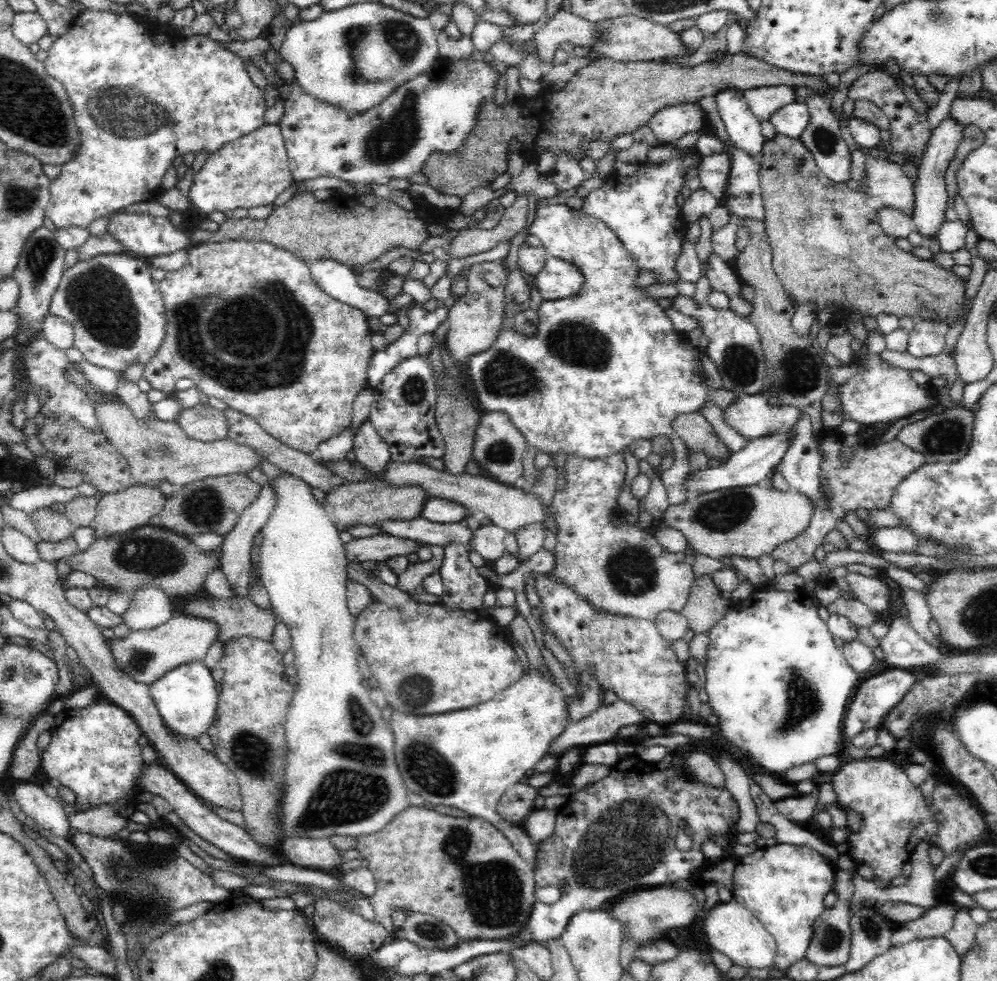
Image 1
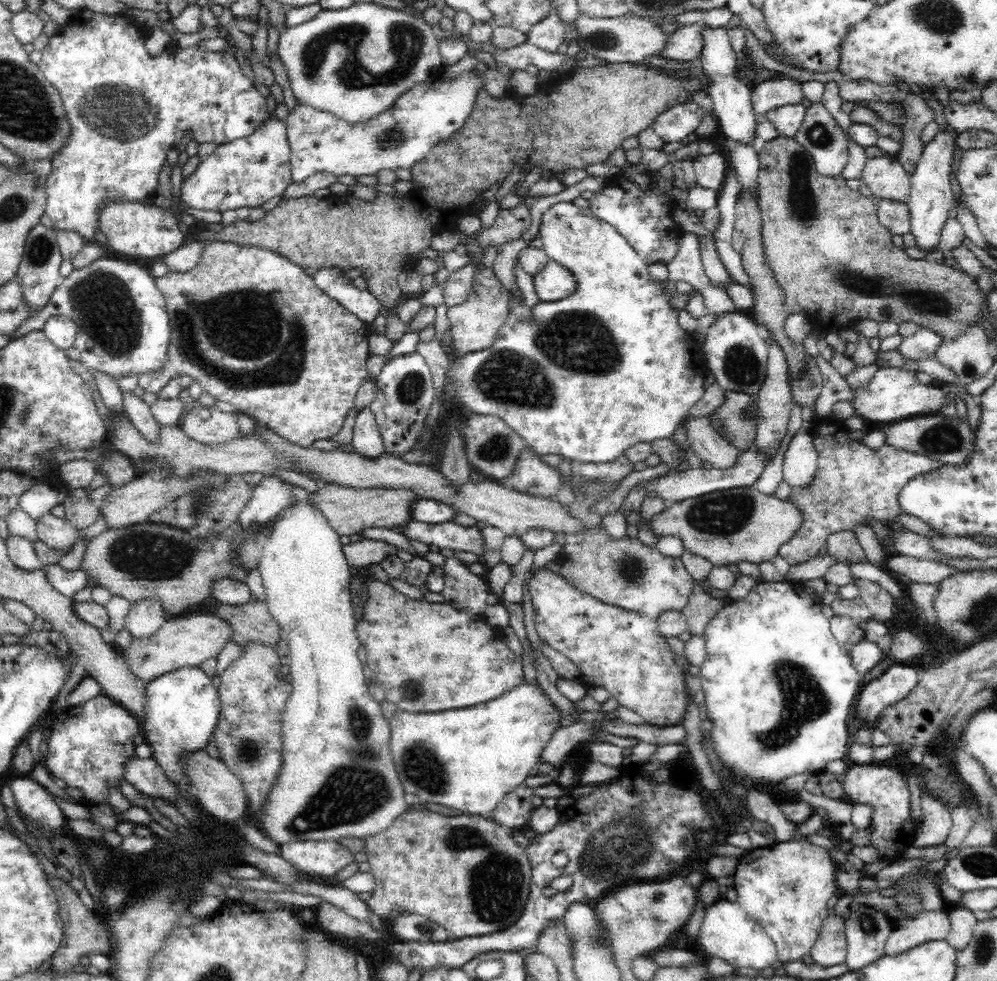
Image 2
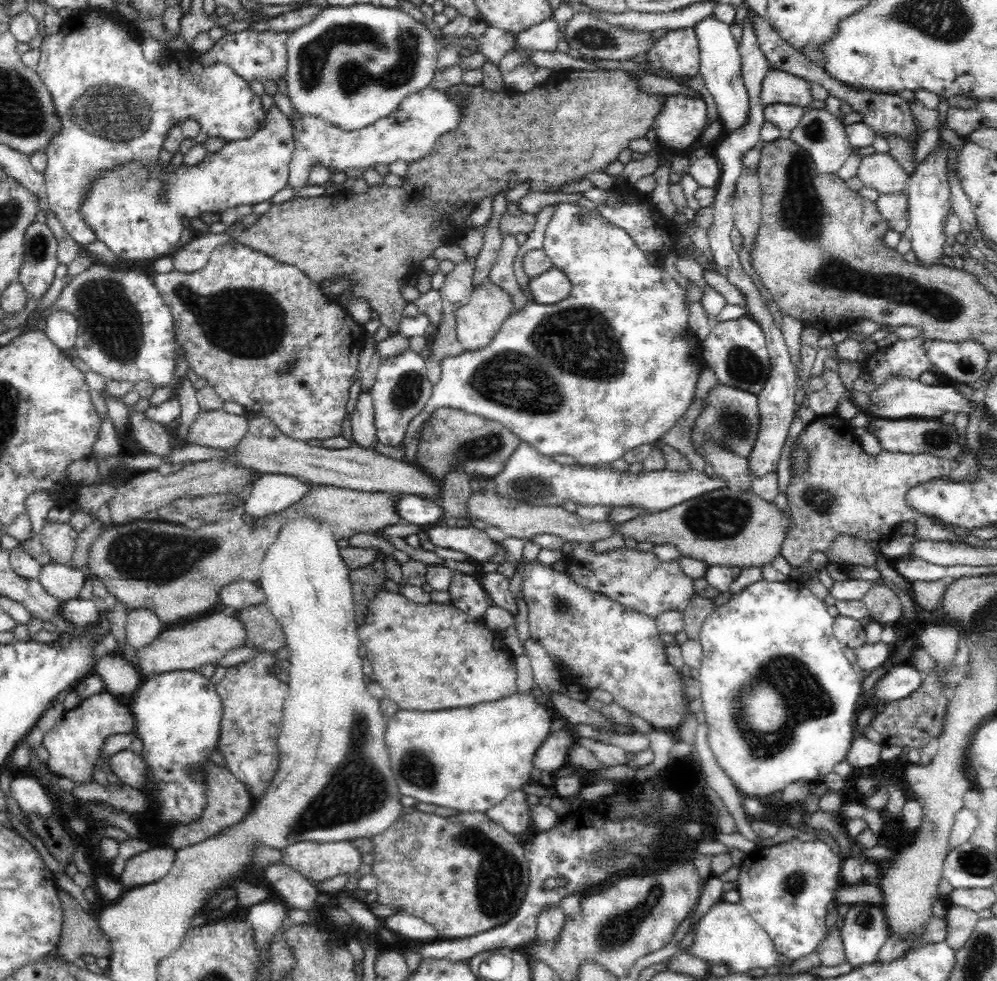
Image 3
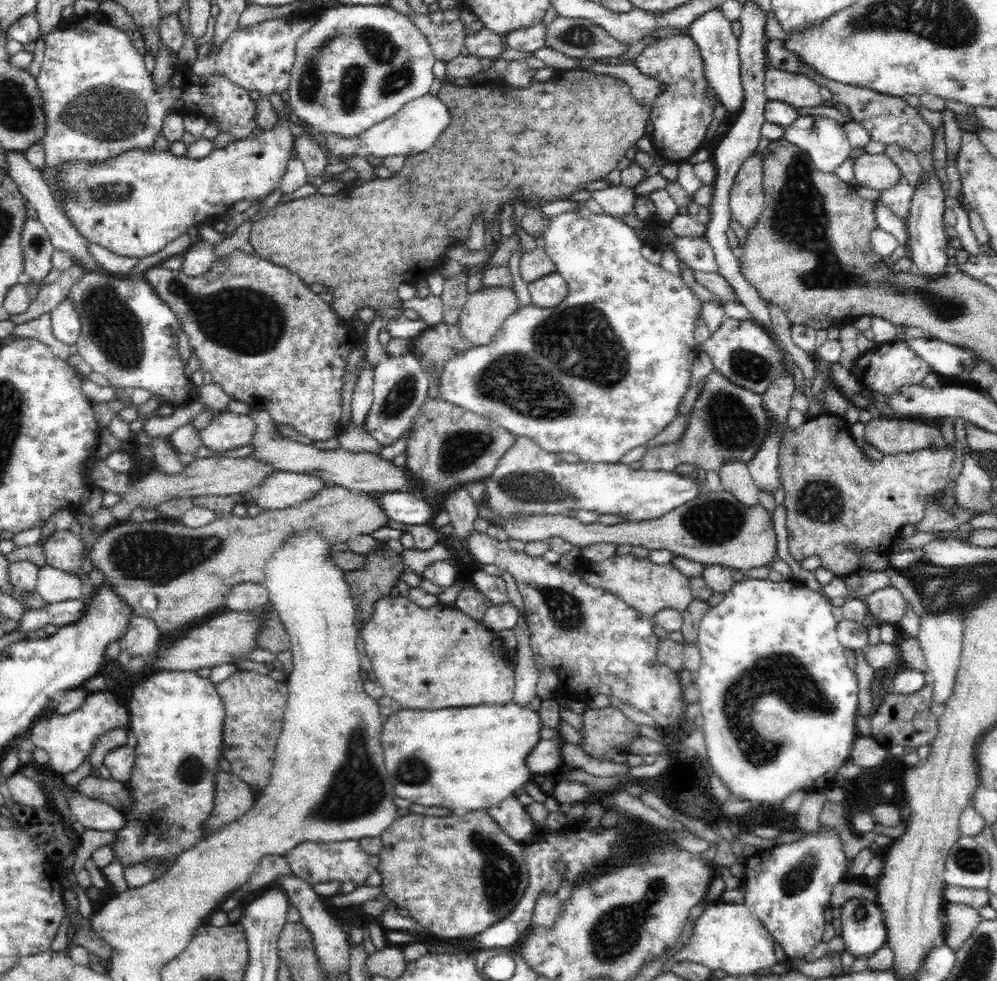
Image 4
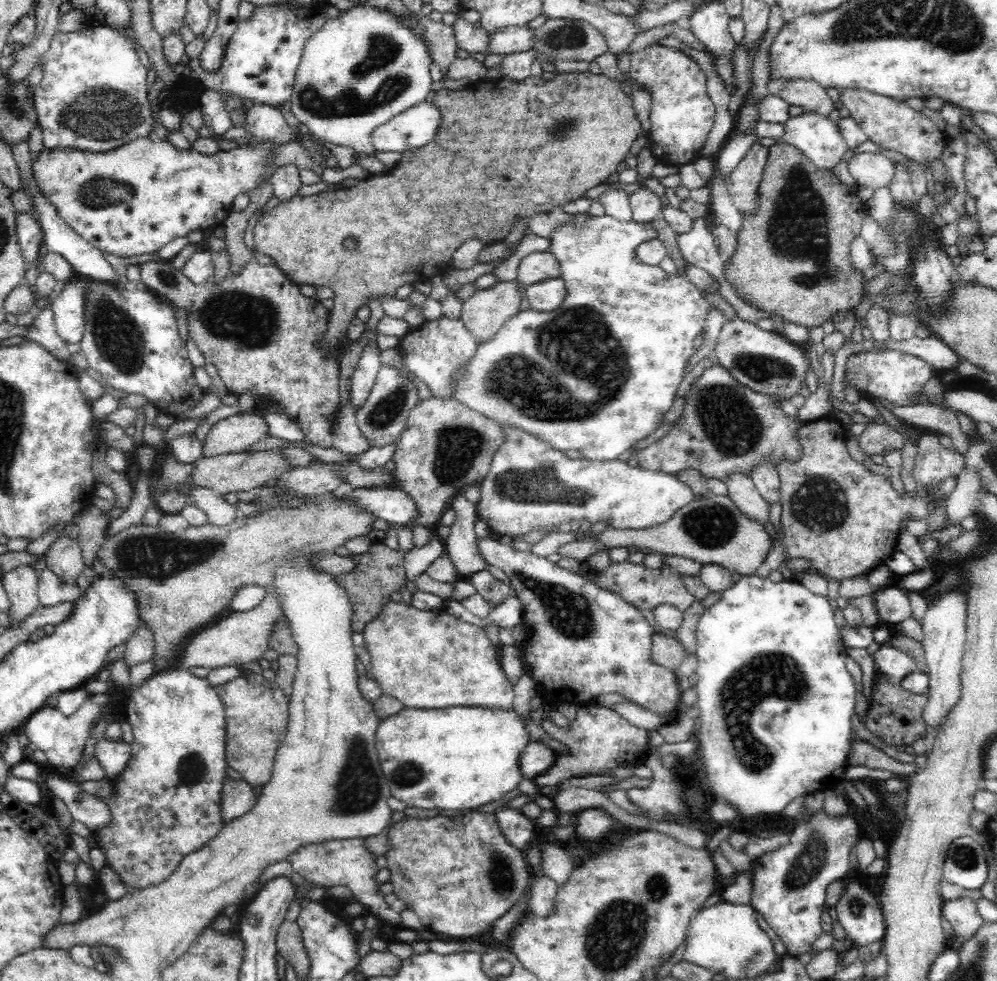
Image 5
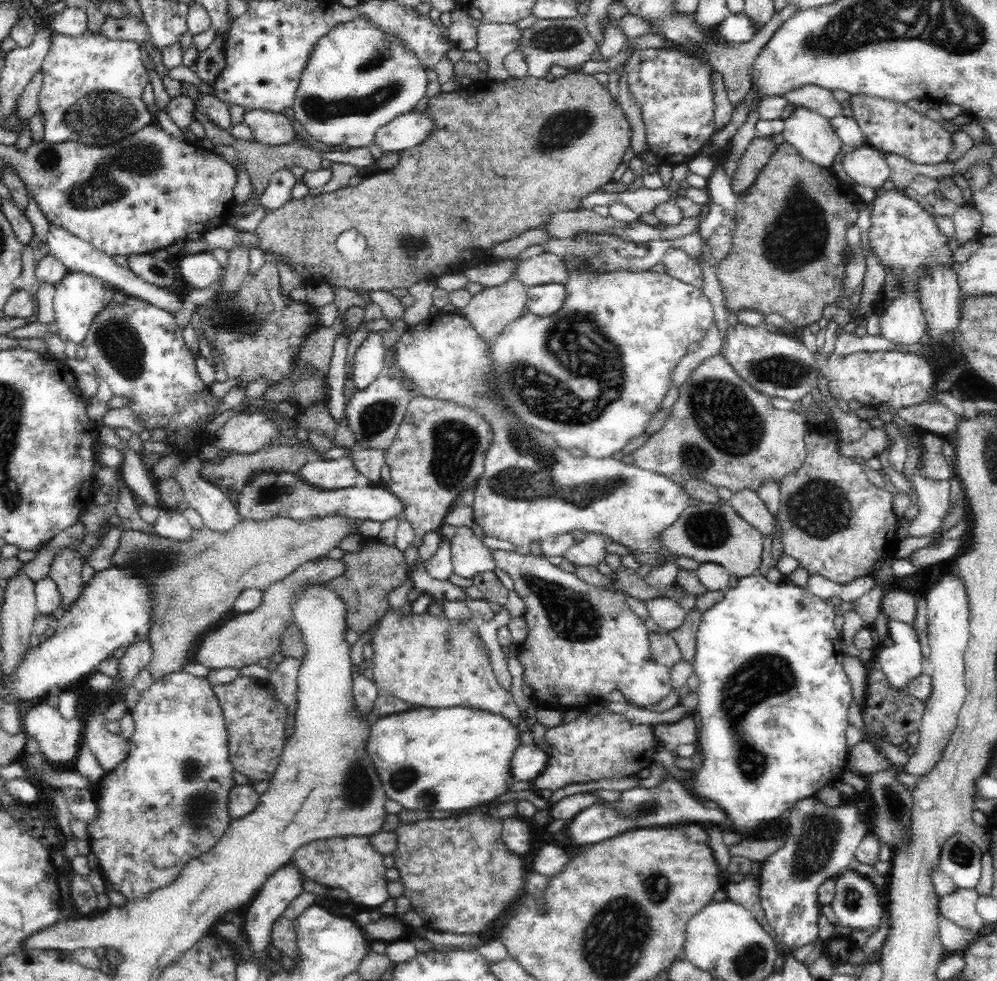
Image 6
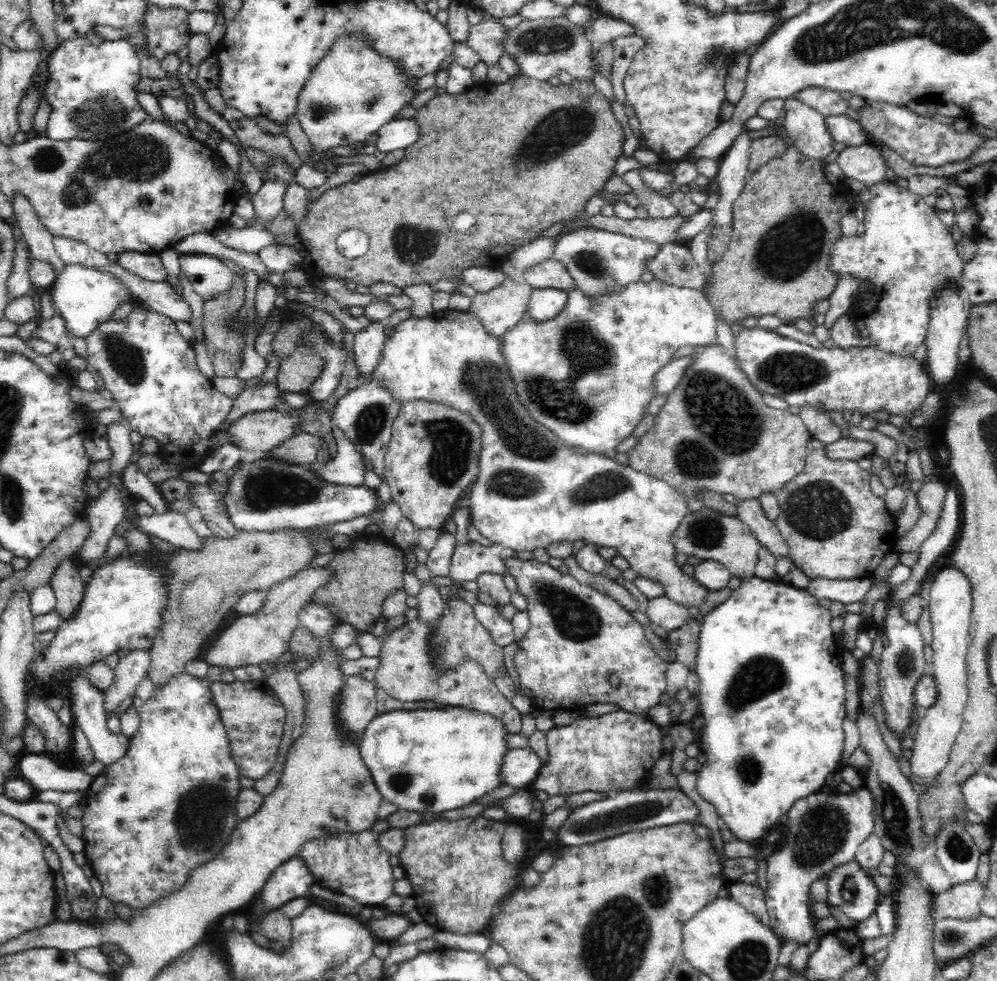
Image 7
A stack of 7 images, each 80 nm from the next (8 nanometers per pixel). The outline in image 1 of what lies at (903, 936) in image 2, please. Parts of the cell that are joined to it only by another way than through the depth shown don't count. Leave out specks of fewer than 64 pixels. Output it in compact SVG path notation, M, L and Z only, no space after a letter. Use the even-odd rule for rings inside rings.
M943 900L936 908L926 910L920 917L894 927L890 947L897 947L908 940L946 937L952 928L955 913L961 910L956 904Z

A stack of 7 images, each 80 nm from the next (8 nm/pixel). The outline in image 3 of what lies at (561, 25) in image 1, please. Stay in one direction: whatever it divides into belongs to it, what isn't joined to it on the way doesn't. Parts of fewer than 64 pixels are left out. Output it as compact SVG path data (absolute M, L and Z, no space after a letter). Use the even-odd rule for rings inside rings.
M546 19L540 24L516 33L516 48L533 51L554 52L556 50L557 23L553 19Z

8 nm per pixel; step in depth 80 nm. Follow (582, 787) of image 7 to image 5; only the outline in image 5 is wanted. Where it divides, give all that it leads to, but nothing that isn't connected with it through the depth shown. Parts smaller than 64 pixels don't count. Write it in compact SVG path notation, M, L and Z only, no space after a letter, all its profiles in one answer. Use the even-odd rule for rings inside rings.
M594 702L578 703L576 705L576 717L569 721L566 728L560 728L543 719L541 727L545 730L548 737L552 740L558 740L565 745L566 750L555 754L555 764L541 776L538 776L534 782L538 790L544 787L550 787L554 791L565 780L572 778L584 778L588 776L604 776L607 771L612 771L620 766L626 767L632 765L638 766L638 762L645 764L650 756L649 731L644 728L638 728L636 725L630 724L624 717L620 716L612 707L600 707Z

